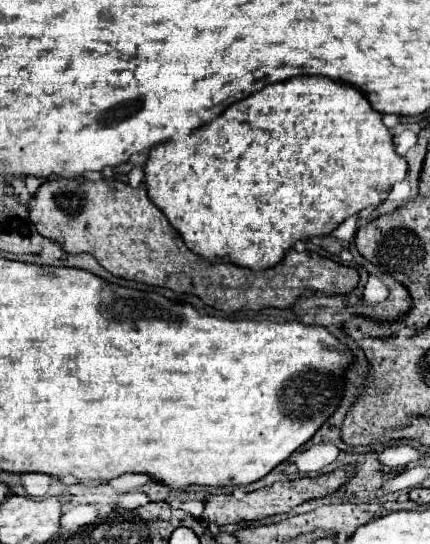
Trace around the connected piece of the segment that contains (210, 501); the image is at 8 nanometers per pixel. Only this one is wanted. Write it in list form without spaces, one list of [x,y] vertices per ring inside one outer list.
[[[351,466],[321,474],[321,476],[313,476],[313,478],[299,478],[299,480],[283,480],[283,482],[275,482],[269,488],[261,488],[255,492],[247,492],[243,498],[235,498],[233,494],[215,494],[215,496],[207,496],[205,502],[205,512],[203,512],[203,520],[207,522],[215,522],[219,526],[223,524],[233,524],[233,522],[241,522],[241,520],[263,520],[267,516],[275,516],[275,514],[287,514],[291,512],[297,504],[303,504],[307,500],[313,498],[321,498],[321,496],[329,496],[335,494],[341,486],[345,486],[349,482],[349,478],[355,476],[355,470]]]

